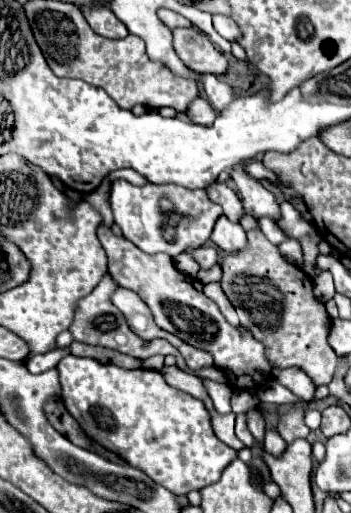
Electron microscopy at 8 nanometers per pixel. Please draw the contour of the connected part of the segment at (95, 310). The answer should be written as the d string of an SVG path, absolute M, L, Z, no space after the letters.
M106 274L100 284L94 288L94 292L90 292L86 298L82 298L76 306L76 318L74 318L74 324L70 326L70 332L74 336L74 340L78 342L84 342L84 344L96 344L96 346L106 346L106 348L114 348L118 352L124 352L124 354L130 354L130 356L136 356L140 360L144 358L150 358L154 354L174 354L176 356L176 366L184 372L192 372L186 368L184 360L180 358L180 354L162 338L158 340L142 340L140 336L134 336L134 332L130 332L130 326L126 324L126 318L122 316L122 312L118 312L118 308L114 308L112 304L112 294L116 292L118 284L114 284L114 278L110 274Z

